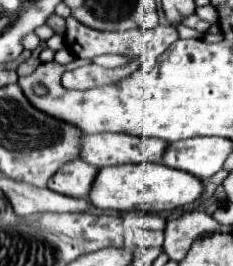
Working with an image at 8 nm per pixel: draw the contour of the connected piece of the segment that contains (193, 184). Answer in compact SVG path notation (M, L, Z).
M123 164L101 168L101 174L97 174L97 182L93 184L89 200L101 210L163 212L193 204L201 198L203 192L205 184L201 178L181 170L173 170L165 164Z

